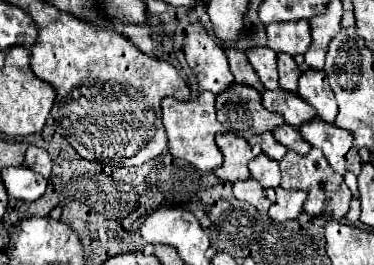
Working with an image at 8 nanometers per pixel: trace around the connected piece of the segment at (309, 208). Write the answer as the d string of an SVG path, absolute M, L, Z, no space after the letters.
M313 148L305 158L301 158L299 154L293 154L291 150L287 152L287 156L279 162L281 166L281 186L283 188L295 188L295 190L303 190L307 192L307 204L305 204L305 212L309 216L329 216L335 220L341 220L347 216L349 212L349 202L351 202L351 192L347 188L347 184L343 182L341 174L337 174L329 162L325 162L325 156L321 154L321 150Z

